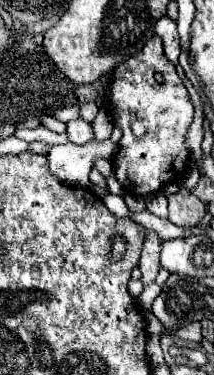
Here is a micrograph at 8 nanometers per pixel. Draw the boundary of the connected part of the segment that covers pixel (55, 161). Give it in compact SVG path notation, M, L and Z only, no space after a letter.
M96 139L88 145L54 145L48 153L48 169L66 185L88 187L88 173L94 167L94 159L110 159L116 153L116 145L108 139L98 143Z

